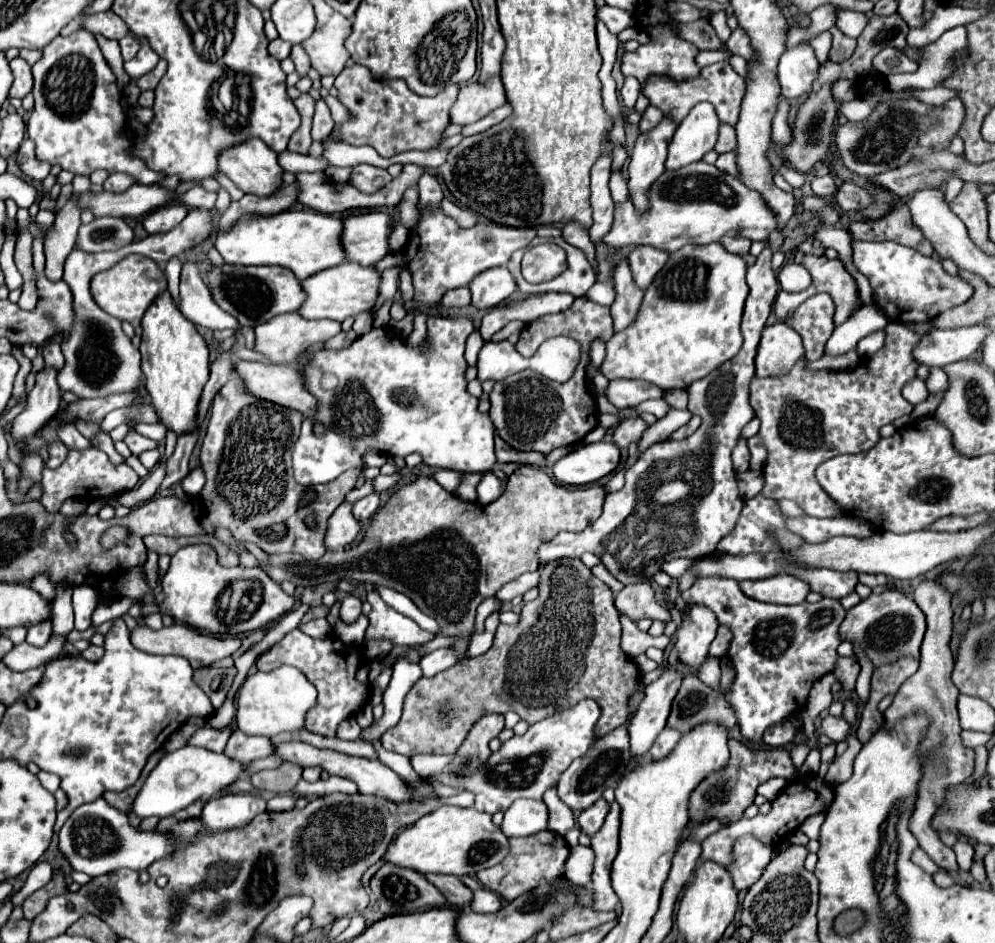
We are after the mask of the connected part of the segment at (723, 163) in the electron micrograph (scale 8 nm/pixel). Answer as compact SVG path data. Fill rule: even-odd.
M725 152L717 158L715 166L721 170L721 172L727 172L731 176L739 176L739 168L737 168L737 160L735 160L735 152Z

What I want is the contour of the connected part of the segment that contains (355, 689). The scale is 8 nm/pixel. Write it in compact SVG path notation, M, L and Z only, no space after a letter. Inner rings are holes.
M297 628L297 630L291 630L281 642L277 642L271 650L263 652L257 658L257 668L263 672L269 672L271 668L279 668L283 664L299 668L319 692L319 706L315 706L315 710L307 714L307 726L305 726L313 734L335 736L337 726L345 718L353 716L367 700L367 694L369 694L367 686L363 686L355 678L361 664L361 654L357 648L345 646L335 636L329 636L325 640L313 640Z

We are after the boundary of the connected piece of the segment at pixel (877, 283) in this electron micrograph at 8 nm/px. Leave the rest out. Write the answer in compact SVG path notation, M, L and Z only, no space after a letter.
M853 242L853 264L869 280L875 304L891 322L929 322L973 296L973 286L961 276L947 274L937 256L923 256L897 242Z

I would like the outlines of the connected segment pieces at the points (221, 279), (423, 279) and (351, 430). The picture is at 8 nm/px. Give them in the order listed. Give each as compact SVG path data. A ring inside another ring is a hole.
M231 266L213 268L209 272L209 284L213 288L213 300L243 326L257 326L273 316L285 312L297 312L305 302L307 294L295 274L283 266Z
M423 210L419 222L409 234L409 244L403 248L403 264L399 268L389 268L382 272L379 296L372 309L372 316L387 300L394 300L394 283L396 274L401 268L411 270L413 274L413 286L415 286L415 300L429 308L439 308L439 298L451 290L461 288L475 278L475 274L505 266L511 258L511 254L519 248L525 248L533 238L537 236L535 228L511 228L501 224L477 224L473 228L461 228L453 218L445 216L441 210L429 212Z
M431 316L427 318L427 342L431 348L425 352L421 346L411 348L397 336L391 328L373 328L353 342L345 350L319 350L313 354L311 362L303 368L303 378L307 378L307 388L319 398L319 410L315 418L303 422L301 436L293 450L293 470L299 484L325 484L335 480L341 472L363 466L363 454L367 450L381 450L389 456L409 456L419 452L423 462L437 468L449 468L457 472L487 472L493 468L495 450L495 426L489 414L477 410L479 400L467 392L463 358L465 340L475 330L469 318L451 316ZM313 424L327 424L325 436L313 434Z

